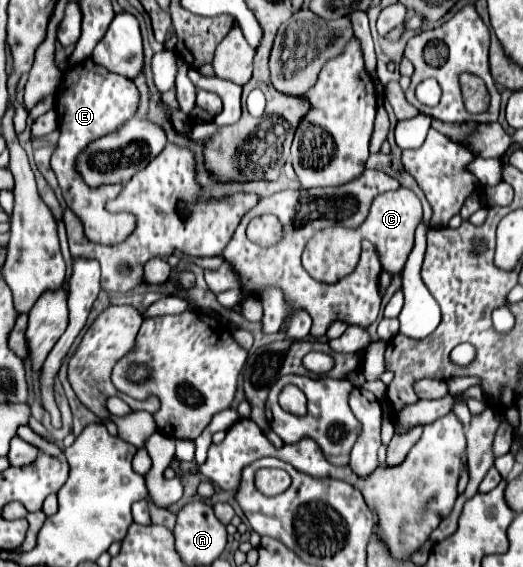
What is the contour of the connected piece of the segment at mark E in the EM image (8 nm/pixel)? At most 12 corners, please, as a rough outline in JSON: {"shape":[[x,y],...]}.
{"shape":[[90,57],[62,73],[50,159],[66,205],[94,215],[122,183],[88,187],[76,159],[138,111],[140,93]]}

